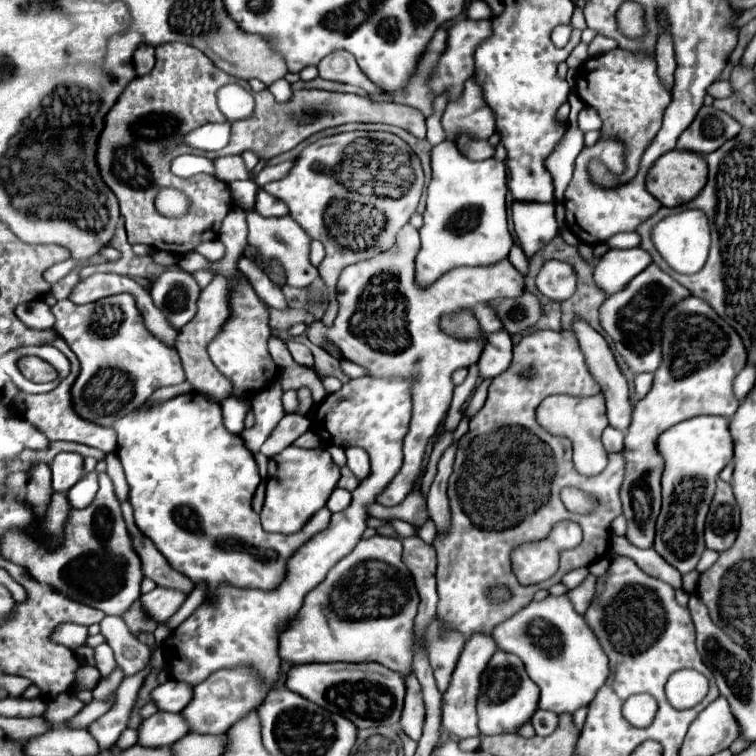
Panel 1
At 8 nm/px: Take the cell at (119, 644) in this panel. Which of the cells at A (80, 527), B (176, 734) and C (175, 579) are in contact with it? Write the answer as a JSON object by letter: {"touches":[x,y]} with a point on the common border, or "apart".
{"A":{"touches":[113,615]},"B":"apart","C":"apart"}

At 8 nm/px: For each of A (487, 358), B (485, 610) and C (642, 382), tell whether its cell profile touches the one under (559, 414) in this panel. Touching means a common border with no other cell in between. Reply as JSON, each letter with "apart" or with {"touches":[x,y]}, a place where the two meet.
{"A":"apart","B":{"touches":[563,435]},"C":"apart"}

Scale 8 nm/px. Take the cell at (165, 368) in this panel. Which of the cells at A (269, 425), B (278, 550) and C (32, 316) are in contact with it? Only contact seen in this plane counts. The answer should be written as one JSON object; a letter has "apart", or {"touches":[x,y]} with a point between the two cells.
{"A":"apart","B":{"touches":[126,414]},"C":{"touches":[53,316]}}

